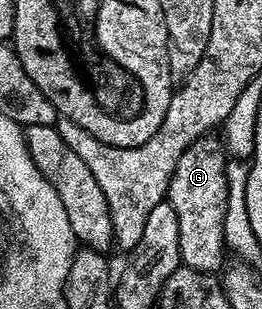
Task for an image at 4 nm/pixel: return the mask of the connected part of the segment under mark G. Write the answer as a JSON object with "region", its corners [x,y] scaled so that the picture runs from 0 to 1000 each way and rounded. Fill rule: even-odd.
{"region":[[[790,434],[771,450],[733,460],[733,472],[718,472],[718,485],[702,485],[702,498],[687,498],[687,524],[672,524],[672,550],[656,563],[649,599],[634,605],[634,647],[656,667],[679,722],[679,838],[706,864],[740,880],[817,887],[851,864],[847,803],[866,799],[855,770],[855,680],[866,654],[866,515],[844,450]]]}

